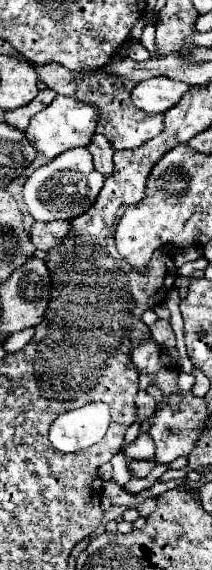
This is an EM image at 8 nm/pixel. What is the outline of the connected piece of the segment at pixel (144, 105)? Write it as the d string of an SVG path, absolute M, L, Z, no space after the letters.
M153 77L147 81L137 83L133 89L133 103L149 113L165 113L173 105L179 103L179 99L187 93L189 85L181 81L173 81L169 77Z

